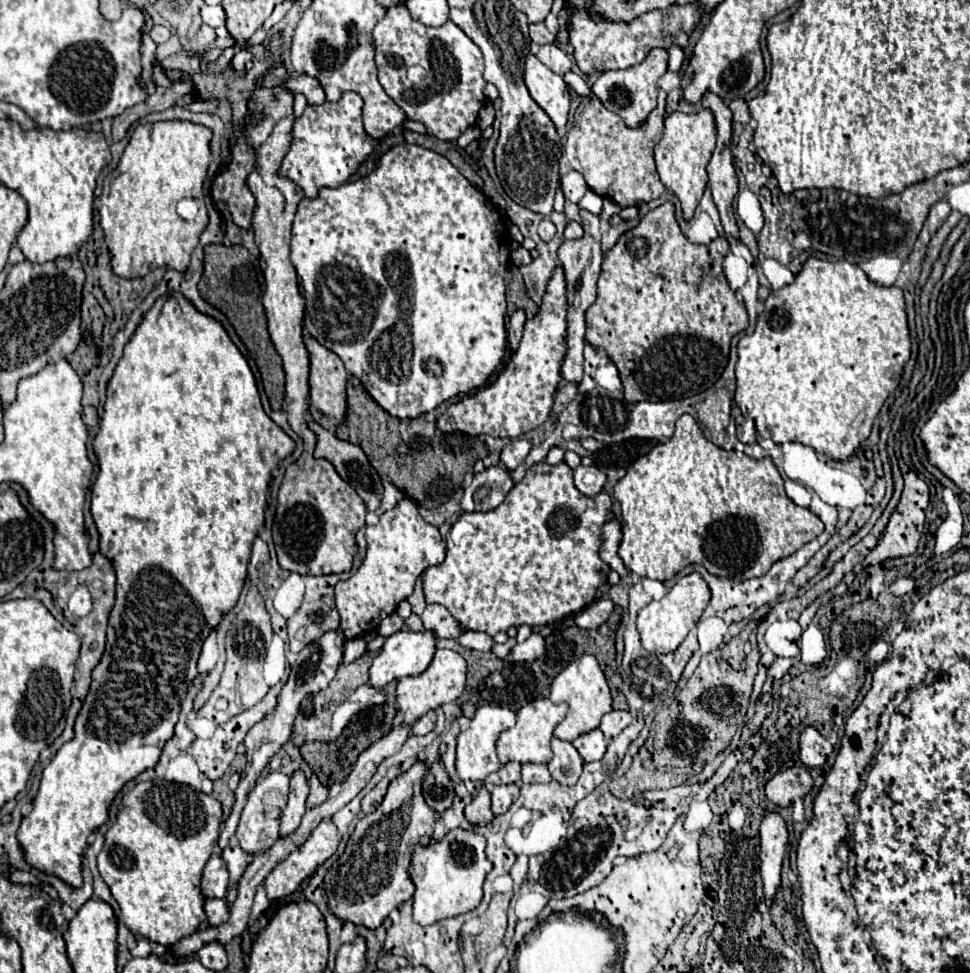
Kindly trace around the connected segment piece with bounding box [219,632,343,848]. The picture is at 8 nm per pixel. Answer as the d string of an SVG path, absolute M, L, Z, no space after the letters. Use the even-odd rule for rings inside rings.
M327 632L327 634L323 634L321 640L317 640L315 644L305 646L305 648L299 652L297 662L295 662L295 666L291 668L289 680L283 684L279 696L277 696L277 706L275 706L275 710L273 710L271 714L267 714L261 722L257 722L257 724L247 732L247 736L245 736L245 740L243 740L243 744L245 744L245 748L247 748L247 766L245 766L245 772L243 772L243 776L241 776L241 782L239 782L239 786L237 786L237 790L235 790L237 800L235 800L233 812L231 812L231 816L227 818L227 822L225 822L225 826L223 826L223 832L221 832L221 836L219 836L219 848L225 848L225 846L227 846L227 840L235 834L235 828L237 828L237 822L239 822L239 812L243 810L243 804L245 804L245 800L247 800L247 792L251 792L251 788L255 786L257 776L259 776L261 770L267 766L269 758L271 758L273 754L277 754L279 748L281 748L281 746L289 740L289 736L293 734L293 722L295 722L295 718L297 718L297 714L299 714L301 704L303 704L309 696L313 696L313 694L321 692L321 690L325 690L325 688L329 686L329 682L333 680L333 676L335 676L335 672L337 672L337 668L339 668L339 664L341 664L341 656L343 656L343 648L339 648L339 646L335 644L335 640L337 640L337 632Z

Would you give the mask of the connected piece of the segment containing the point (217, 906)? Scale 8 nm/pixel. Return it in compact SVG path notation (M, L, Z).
M207 898L205 912L211 926L219 926L229 920L229 904L225 898Z

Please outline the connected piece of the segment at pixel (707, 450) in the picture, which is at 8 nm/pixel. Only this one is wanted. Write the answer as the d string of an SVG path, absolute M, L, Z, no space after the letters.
M689 414L677 420L675 434L669 442L657 444L649 454L638 457L629 466L627 474L615 484L613 496L621 502L625 520L619 556L631 574L661 582L671 580L689 564L701 564L709 574L737 580L763 576L777 560L791 556L823 532L819 516L787 498L783 478L771 458L753 460L743 452L725 452L703 436L697 420Z

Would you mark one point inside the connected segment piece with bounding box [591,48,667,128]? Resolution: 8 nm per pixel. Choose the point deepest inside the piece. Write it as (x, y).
(631, 93)

